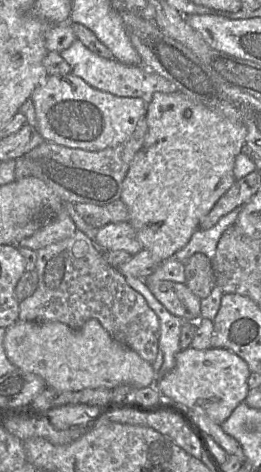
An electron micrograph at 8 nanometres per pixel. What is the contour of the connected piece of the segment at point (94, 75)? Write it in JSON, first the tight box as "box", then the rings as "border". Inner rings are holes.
{"box":[59,40,176,104],"border":[[[79,40],[59,53],[71,67],[71,73],[83,79],[95,89],[108,92],[118,97],[141,98],[146,104],[150,103],[156,92],[176,92],[176,86],[151,71],[144,65],[130,65],[122,63],[114,58],[104,58],[88,49]]]}

